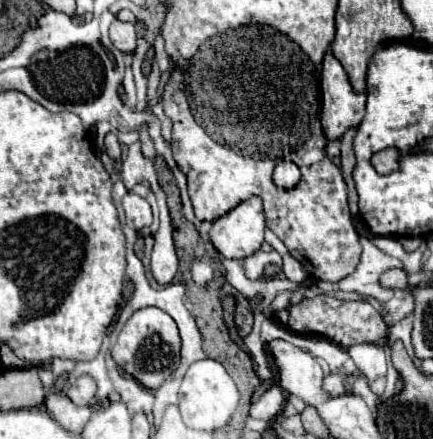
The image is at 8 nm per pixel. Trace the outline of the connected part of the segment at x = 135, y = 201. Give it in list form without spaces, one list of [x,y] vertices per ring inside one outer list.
[[[127,193],[123,197],[123,209],[125,209],[125,217],[127,217],[127,225],[131,229],[143,229],[143,227],[149,227],[151,221],[153,221],[153,213],[151,213],[151,207],[147,203],[147,199],[135,195],[135,193]]]

